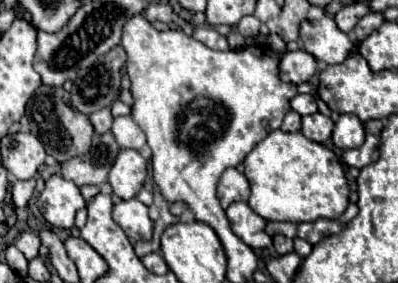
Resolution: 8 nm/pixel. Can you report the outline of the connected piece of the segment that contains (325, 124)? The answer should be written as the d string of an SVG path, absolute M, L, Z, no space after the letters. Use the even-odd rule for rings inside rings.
M320 112L302 116L302 134L314 142L320 142L320 144L326 142L332 134L332 128L334 128L334 122Z

